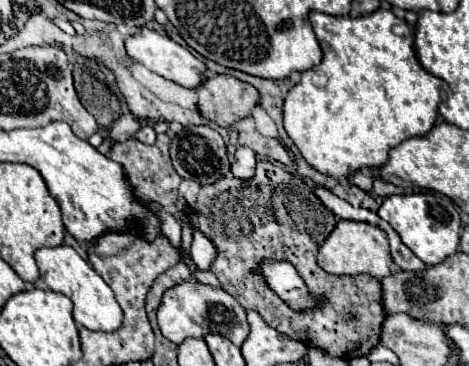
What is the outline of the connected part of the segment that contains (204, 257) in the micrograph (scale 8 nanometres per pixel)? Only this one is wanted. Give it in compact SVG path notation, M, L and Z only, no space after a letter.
M194 226L194 242L192 242L190 252L192 252L192 260L194 260L198 272L210 270L210 264L214 262L214 256L216 256L216 248L210 238L202 236L202 232L198 232L196 226Z

